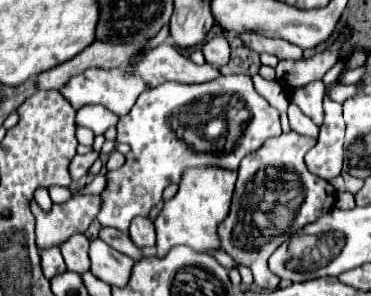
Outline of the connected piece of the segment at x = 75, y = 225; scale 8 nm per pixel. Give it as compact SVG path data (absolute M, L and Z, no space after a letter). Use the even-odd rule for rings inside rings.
M81 195L53 205L51 211L43 211L33 199L30 208L36 220L36 244L43 250L61 245L75 233L85 233L97 217L101 201L99 195Z

